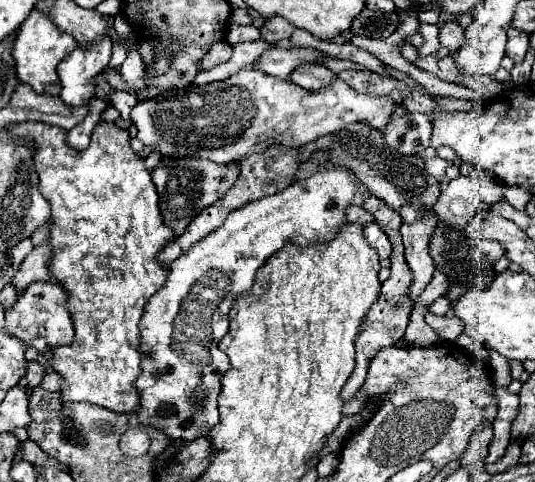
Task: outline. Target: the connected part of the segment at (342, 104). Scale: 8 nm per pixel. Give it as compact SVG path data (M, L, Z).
M244 68L226 80L178 88L172 94L166 90L154 98L146 98L132 108L132 122L138 128L136 138L146 146L154 146L166 158L198 156L228 166L240 164L246 156L264 152L272 144L296 148L356 122L384 128L394 110L396 104L392 100L352 92L338 78L328 88L310 92L290 80Z

